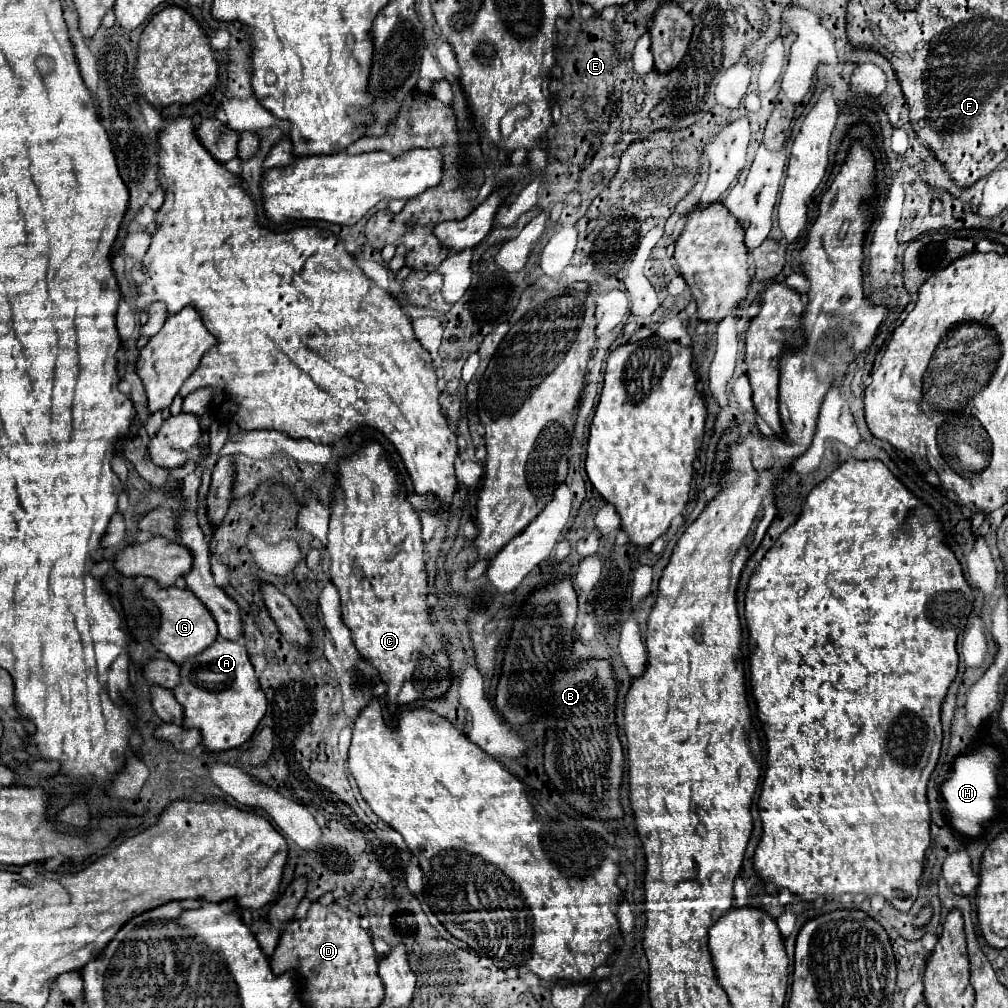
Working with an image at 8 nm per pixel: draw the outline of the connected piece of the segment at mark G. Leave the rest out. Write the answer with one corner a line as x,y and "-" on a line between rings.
149,581
141,587
143,595
149,597
159,609
161,609
161,627
159,631
153,635
153,645
165,653
171,661
175,663
183,663
195,655
199,655
201,651
205,651
207,647
211,647
217,639
217,623
215,617
211,615
211,611
195,597
195,593
191,589
179,589
179,587
159,587
159,583

